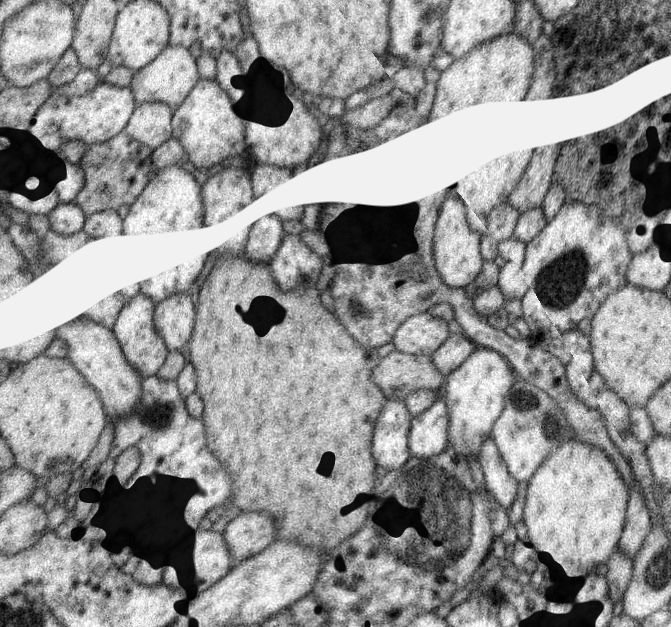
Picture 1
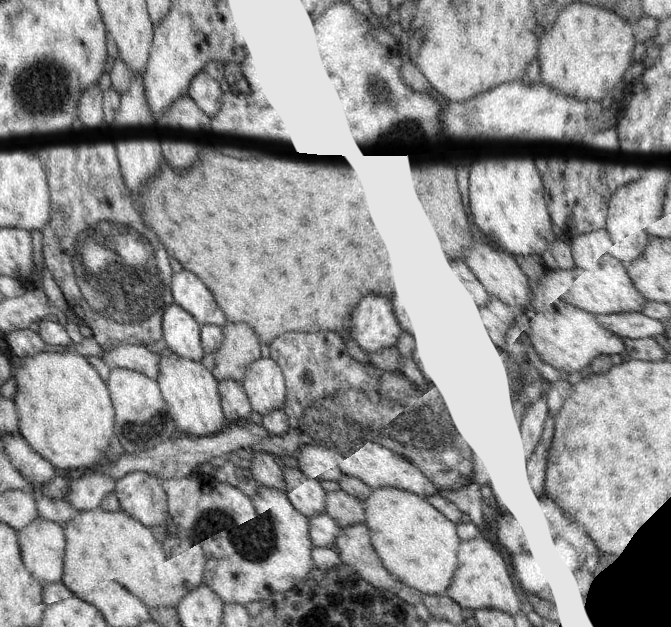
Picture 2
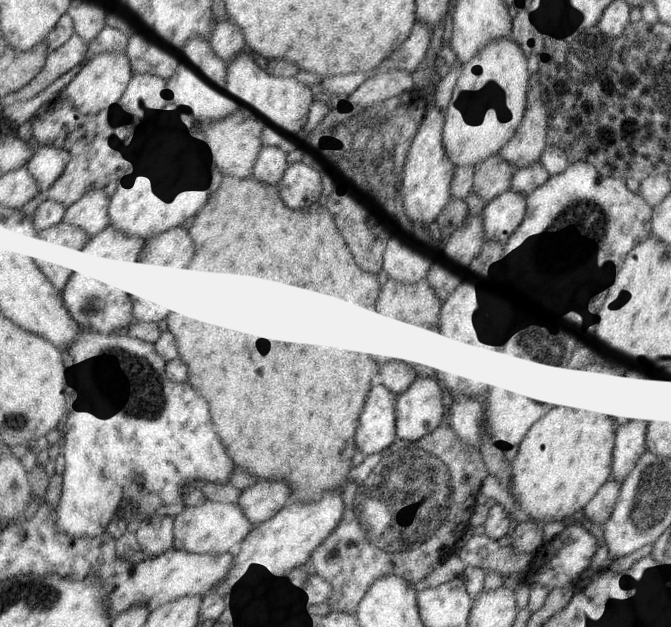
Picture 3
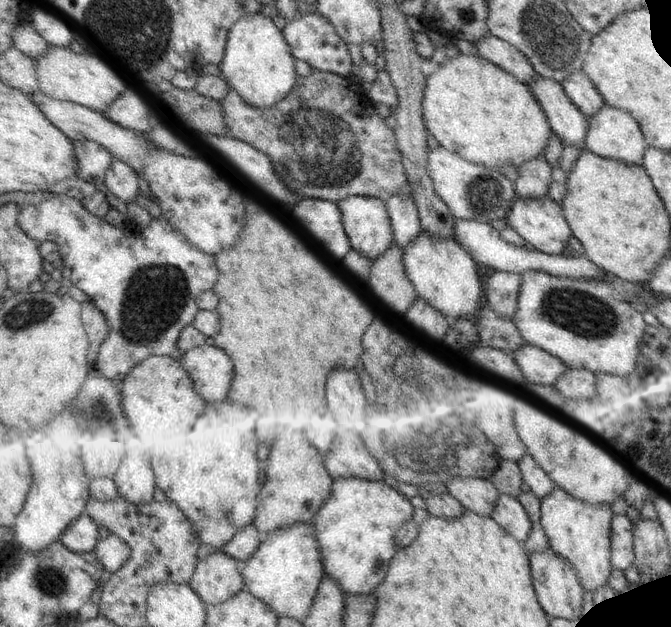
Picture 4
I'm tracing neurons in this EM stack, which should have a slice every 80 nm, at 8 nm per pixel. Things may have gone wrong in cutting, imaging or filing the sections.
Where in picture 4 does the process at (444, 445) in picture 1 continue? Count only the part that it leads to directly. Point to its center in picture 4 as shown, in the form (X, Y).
(365, 220)

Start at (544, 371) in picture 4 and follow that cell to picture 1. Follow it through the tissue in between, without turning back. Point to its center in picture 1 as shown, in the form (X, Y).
(516, 277)

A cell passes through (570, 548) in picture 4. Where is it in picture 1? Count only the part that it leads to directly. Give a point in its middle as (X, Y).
(475, 17)

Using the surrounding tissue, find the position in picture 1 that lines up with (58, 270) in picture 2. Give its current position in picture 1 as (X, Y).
(462, 577)

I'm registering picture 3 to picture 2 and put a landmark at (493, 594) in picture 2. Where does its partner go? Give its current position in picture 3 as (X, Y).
(490, 2)

